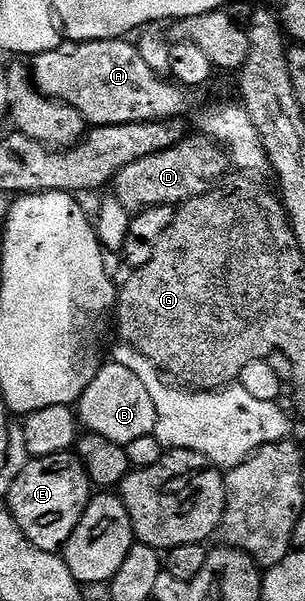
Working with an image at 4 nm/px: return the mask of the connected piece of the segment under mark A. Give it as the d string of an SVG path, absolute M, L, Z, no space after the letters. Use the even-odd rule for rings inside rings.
M124 38L81 40L59 44L49 52L39 52L30 60L32 83L42 95L78 110L92 126L183 117L188 108L189 93L171 79L157 76L150 66L146 66L137 45L128 42Z

